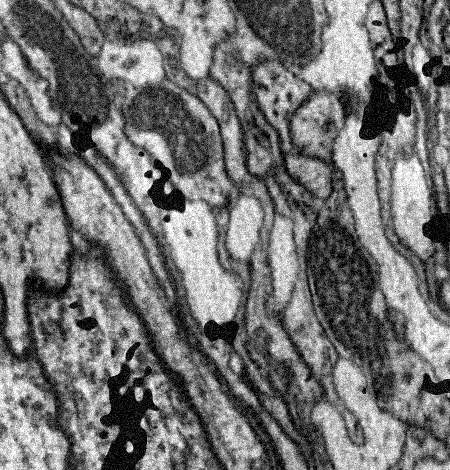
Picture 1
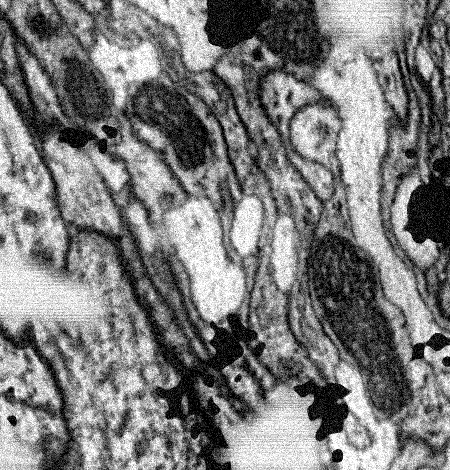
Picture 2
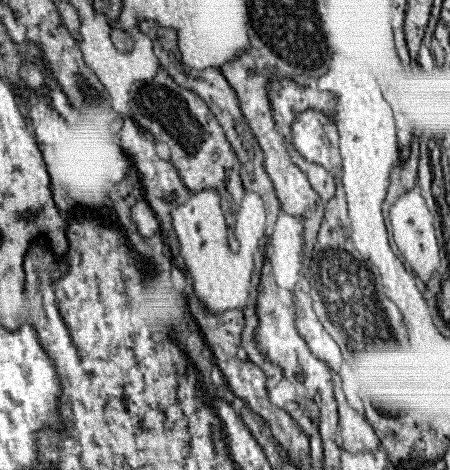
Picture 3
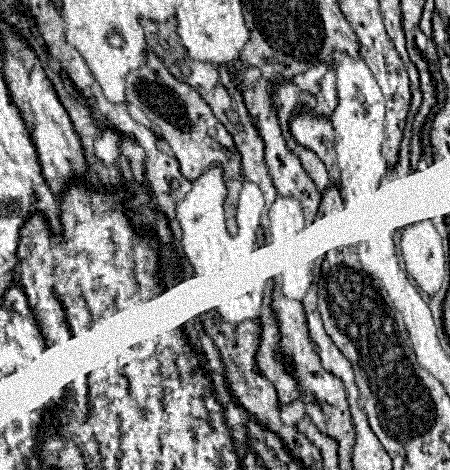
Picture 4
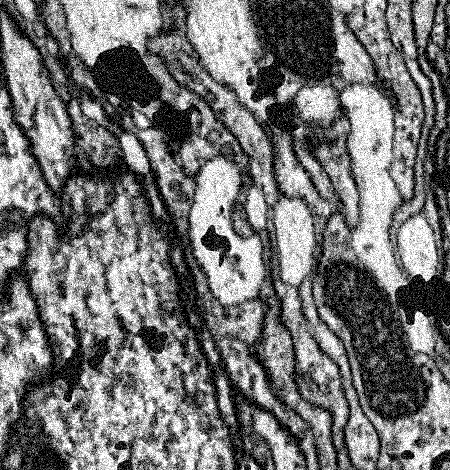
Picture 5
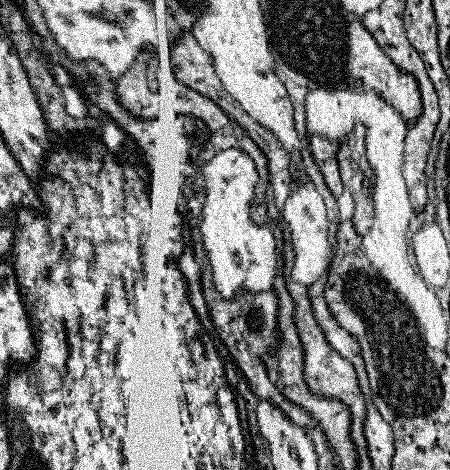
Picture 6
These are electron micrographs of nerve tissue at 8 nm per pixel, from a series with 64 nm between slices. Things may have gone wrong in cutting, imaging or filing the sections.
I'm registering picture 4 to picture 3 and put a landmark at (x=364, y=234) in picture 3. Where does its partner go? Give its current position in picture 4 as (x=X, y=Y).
(x=371, y=247)

